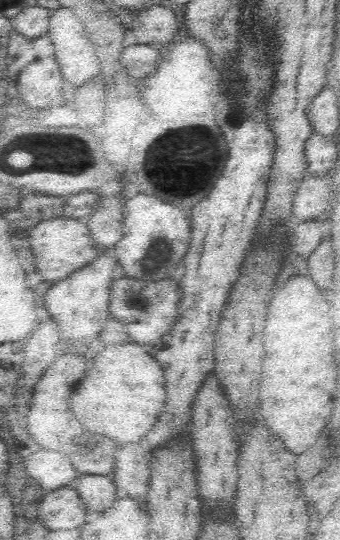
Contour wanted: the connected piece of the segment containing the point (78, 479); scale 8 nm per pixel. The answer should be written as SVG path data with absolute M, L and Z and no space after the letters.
M78 474L74 477L72 487L86 505L89 515L107 509L117 497L111 475Z

